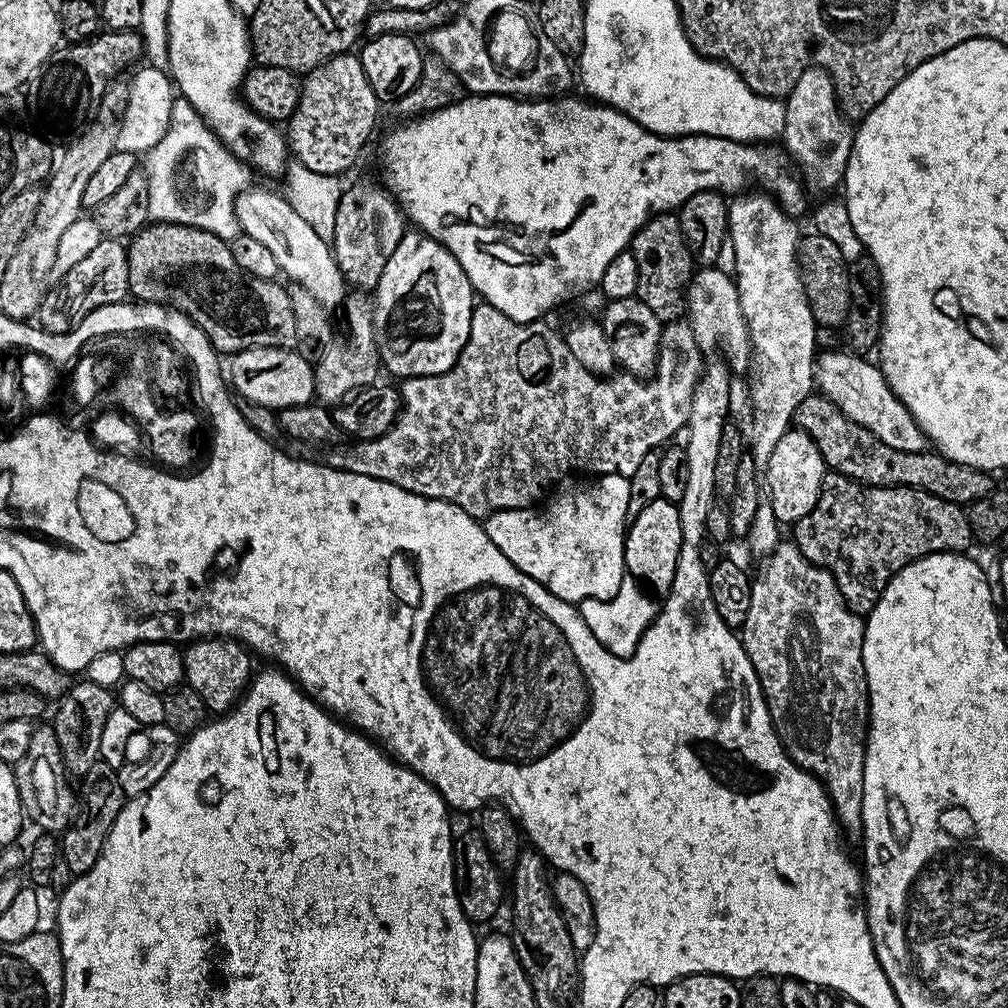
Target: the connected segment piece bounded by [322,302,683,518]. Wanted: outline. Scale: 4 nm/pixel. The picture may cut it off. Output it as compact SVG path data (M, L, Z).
M483 302L477 303L472 310L472 317L470 318L470 338L466 342L466 346L462 350L460 360L454 365L446 374L438 374L437 376L409 376L403 381L404 385L399 385L398 391L400 393L400 414L396 418L395 424L392 428L382 434L378 438L373 440L366 440L363 442L353 443L353 448L340 448L341 446L332 446L327 449L328 452L325 456L322 456L323 463L327 464L330 468L337 468L343 472L353 472L354 474L362 474L363 476L369 476L370 478L378 478L382 482L390 482L394 486L402 486L402 490L410 490L414 494L419 496L425 496L431 500L449 500L451 504L456 504L462 510L466 510L466 514L475 516L477 518L487 518L492 515L493 512L501 512L502 510L514 510L515 508L530 508L537 502L543 501L546 496L544 488L551 489L557 482L563 481L569 474L595 474L596 476L605 476L606 474L622 474L623 476L632 477L634 470L638 470L638 462L642 462L642 458L646 458L646 454L651 448L660 448L672 435L677 435L681 431L681 428L675 424L676 416L668 416L668 412L660 412L660 408L664 408L664 404L680 404L680 399L683 399L682 395L682 382L680 380L672 381L669 376L657 375L656 381L659 382L660 388L652 388L652 396L656 396L656 404L648 404L648 408L644 408L644 400L640 400L640 408L636 408L636 404L632 404L632 408L628 408L628 388L632 388L632 392L648 392L647 386L639 379L636 378L622 378L621 380L612 380L613 378L601 378L595 376L590 370L586 370L586 366L582 366L582 362L578 362L578 358L574 358L574 354L570 354L570 346L567 339L563 335L560 336L551 328L550 325L544 324L548 322L533 322L530 324L519 324L514 322L510 318L506 318L506 314L502 314L502 310L498 310L494 306L485 304Z

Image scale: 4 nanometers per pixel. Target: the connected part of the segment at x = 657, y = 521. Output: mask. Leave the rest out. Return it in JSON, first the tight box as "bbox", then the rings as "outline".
{"bbox":[624,498,681,594],"outline":[[[663,498],[650,502],[650,506],[646,506],[638,518],[630,521],[624,534],[624,567],[627,575],[647,586],[653,593],[667,594],[672,589],[681,546],[679,507],[673,501]]]}

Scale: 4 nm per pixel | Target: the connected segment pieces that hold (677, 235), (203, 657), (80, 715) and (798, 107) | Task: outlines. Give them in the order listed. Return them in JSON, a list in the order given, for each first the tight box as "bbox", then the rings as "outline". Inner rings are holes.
[{"bbox":[630,214,694,322],"outline":[[[653,214],[632,236],[630,250],[638,262],[636,295],[661,322],[676,322],[686,312],[686,289],[694,275],[694,261],[684,241],[680,217],[676,214]]]},{"bbox":[183,638,254,714],"outline":[[[201,638],[191,641],[183,649],[183,653],[183,683],[202,698],[209,713],[223,714],[235,708],[237,700],[240,699],[254,675],[253,657],[249,649],[245,648],[239,640],[231,638]]]},{"bbox":[52,679,117,774],"outline":[[[85,679],[82,684],[73,683],[55,705],[56,717],[52,720],[52,728],[56,731],[54,744],[61,761],[67,767],[69,764],[77,774],[87,772],[88,767],[100,759],[102,729],[106,727],[106,717],[110,715],[110,710],[117,704],[117,697],[111,687],[96,685]]]},{"bbox":[782,68,854,188],"outline":[[[806,68],[794,90],[786,97],[786,126],[782,133],[783,149],[804,167],[807,183],[816,188],[832,188],[844,179],[852,153],[854,128],[842,115],[836,102],[832,73],[824,68]]]}]

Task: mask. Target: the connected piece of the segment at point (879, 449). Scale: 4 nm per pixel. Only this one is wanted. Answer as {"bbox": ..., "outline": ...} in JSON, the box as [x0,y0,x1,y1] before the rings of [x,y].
{"bbox":[794,394,994,506],"outline":[[[813,394],[803,400],[796,411],[794,424],[813,438],[831,471],[840,472],[862,484],[871,484],[873,488],[921,488],[961,506],[985,500],[994,491],[991,471],[948,460],[935,450],[894,450],[894,446],[886,446],[882,438],[870,434],[866,426],[858,426],[858,422],[846,418],[846,414],[842,414],[842,410],[822,394]]]}

